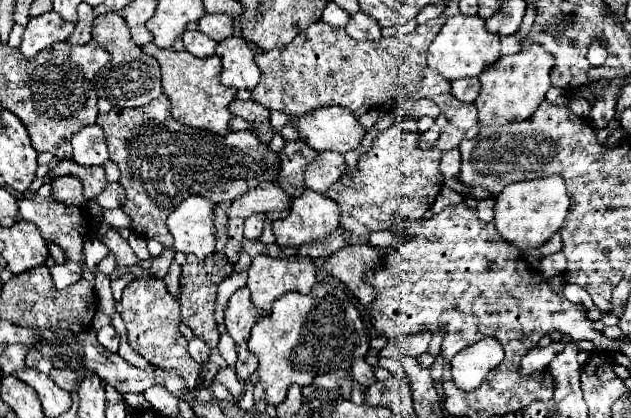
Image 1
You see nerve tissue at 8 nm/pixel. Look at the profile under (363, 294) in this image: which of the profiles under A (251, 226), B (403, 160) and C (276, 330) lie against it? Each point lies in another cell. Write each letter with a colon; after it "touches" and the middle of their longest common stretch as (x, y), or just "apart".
A: apart
B: touches (357, 244)
C: touches (345, 286)

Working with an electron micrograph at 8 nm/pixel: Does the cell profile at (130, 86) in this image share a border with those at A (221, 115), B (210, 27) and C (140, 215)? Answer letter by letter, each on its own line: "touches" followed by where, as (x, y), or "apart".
A: touches (158, 65)
B: apart
C: touches (139, 106)

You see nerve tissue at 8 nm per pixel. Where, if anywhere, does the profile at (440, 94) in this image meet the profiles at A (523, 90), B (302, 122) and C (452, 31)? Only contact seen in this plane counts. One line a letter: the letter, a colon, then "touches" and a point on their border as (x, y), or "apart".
A: touches (477, 113)
B: touches (327, 104)
C: touches (431, 67)

